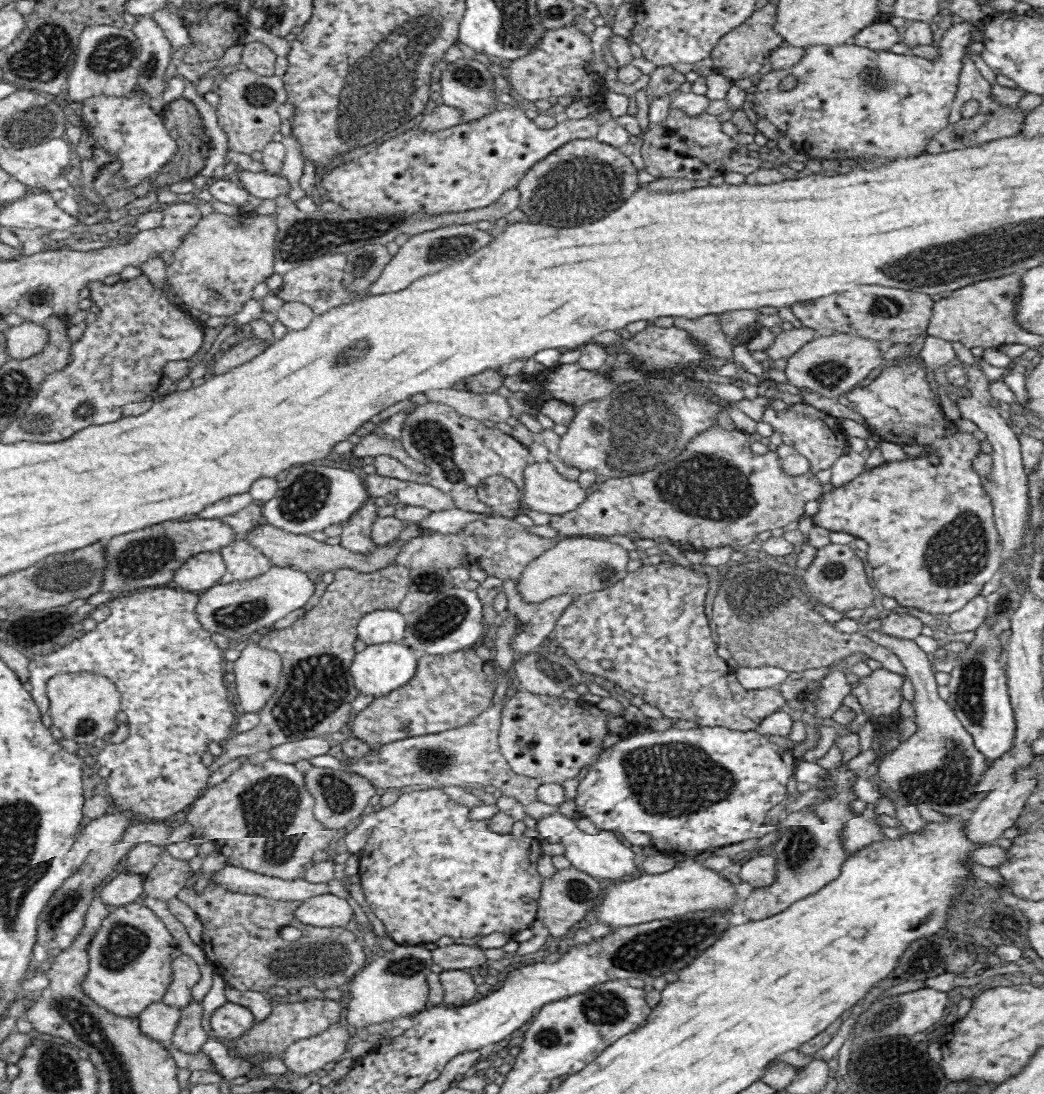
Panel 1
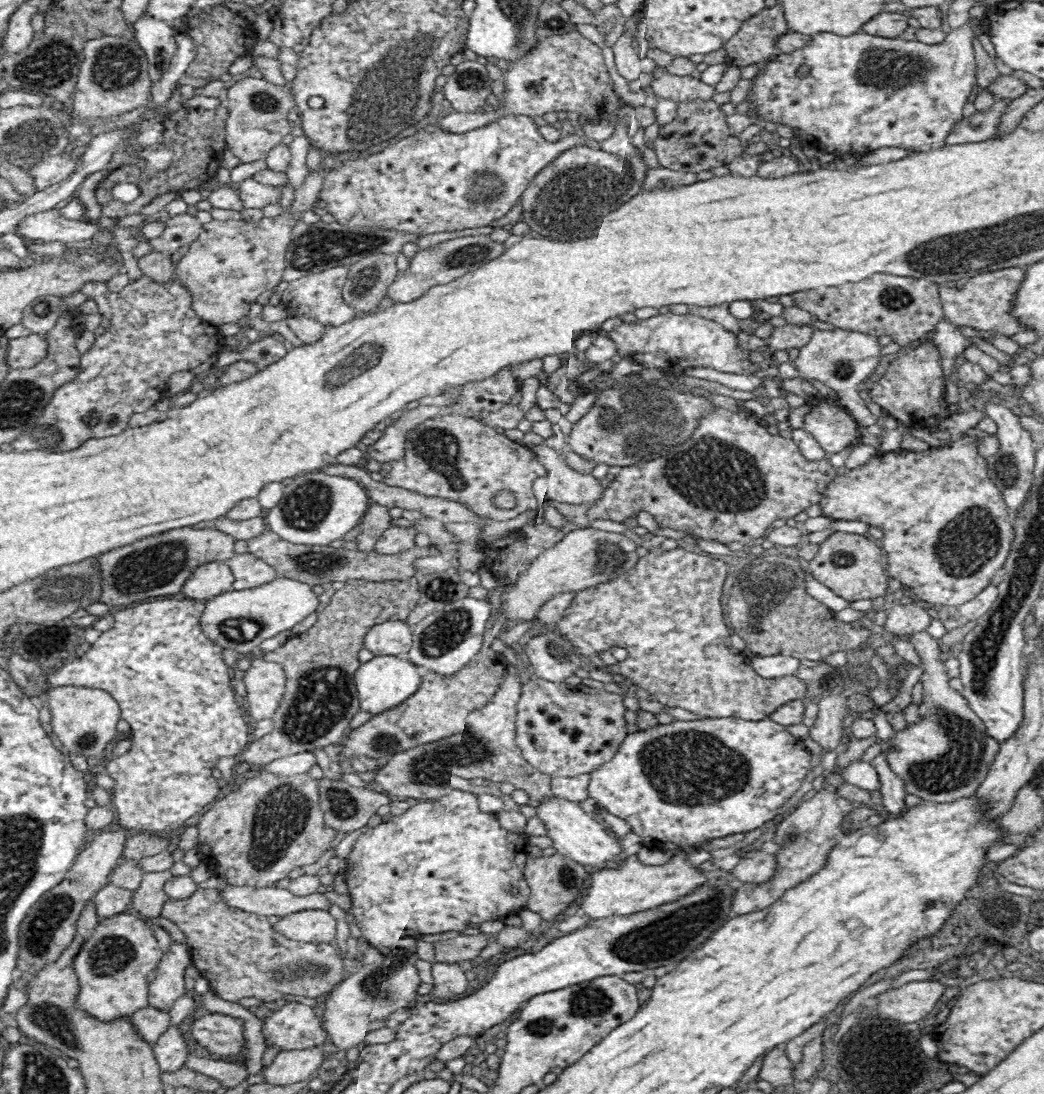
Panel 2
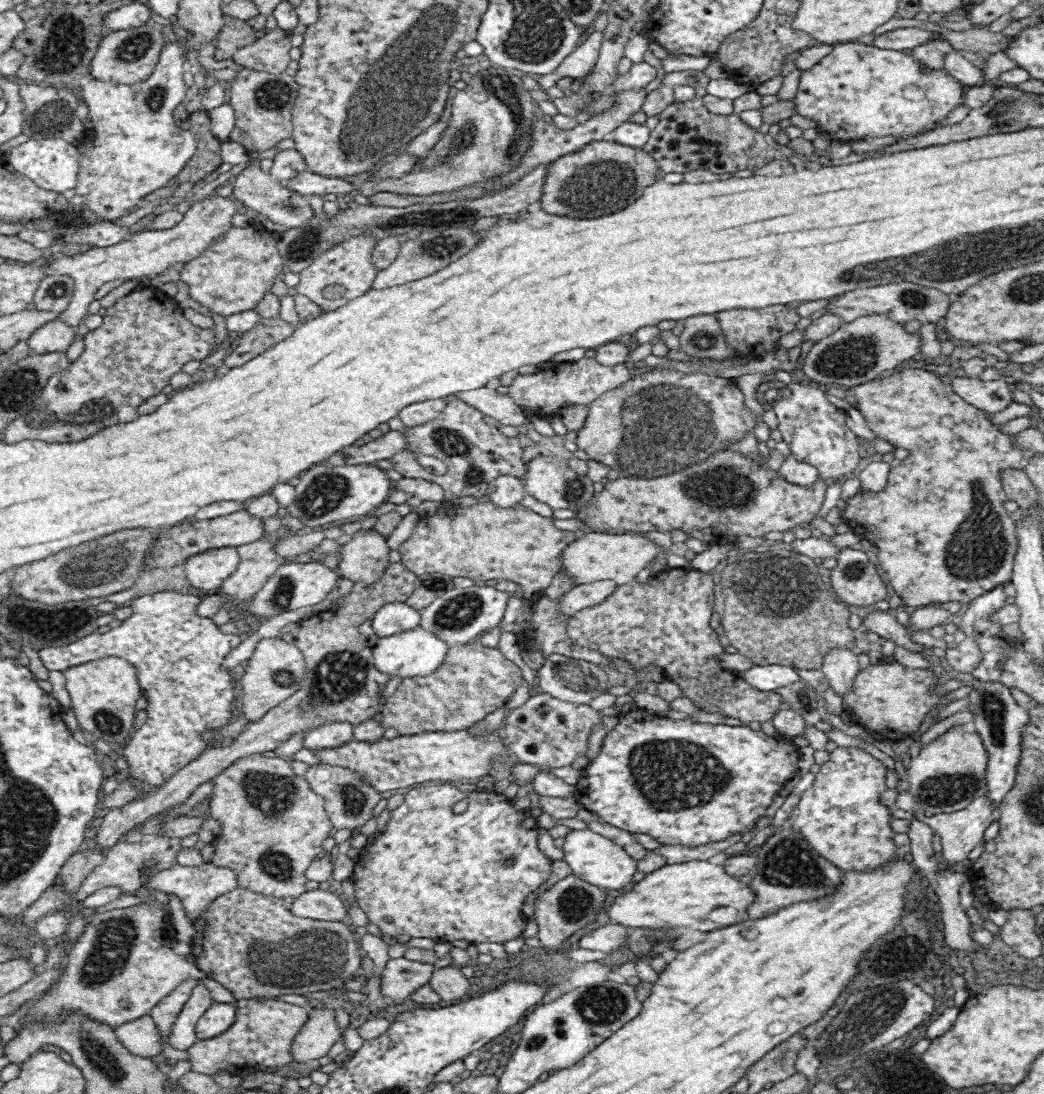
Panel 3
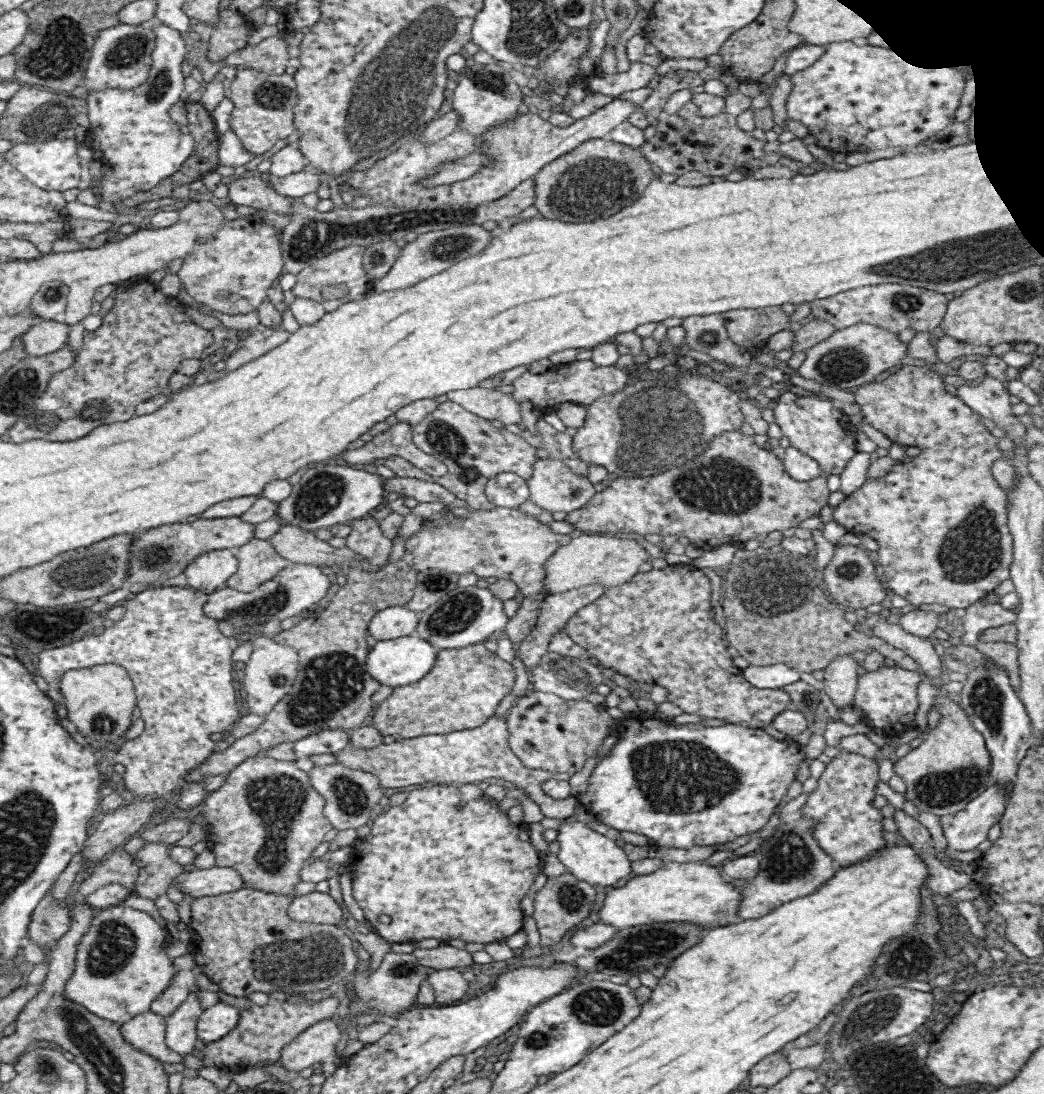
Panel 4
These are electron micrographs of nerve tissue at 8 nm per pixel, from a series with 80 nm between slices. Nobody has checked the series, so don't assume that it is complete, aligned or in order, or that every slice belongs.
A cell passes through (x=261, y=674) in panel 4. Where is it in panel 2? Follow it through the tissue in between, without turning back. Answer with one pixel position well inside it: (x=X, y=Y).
(x=264, y=681)

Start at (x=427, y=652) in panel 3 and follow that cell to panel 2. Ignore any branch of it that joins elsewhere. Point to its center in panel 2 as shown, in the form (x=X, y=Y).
(x=382, y=682)

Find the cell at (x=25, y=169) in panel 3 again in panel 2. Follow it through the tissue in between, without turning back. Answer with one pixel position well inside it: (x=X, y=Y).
(x=53, y=169)

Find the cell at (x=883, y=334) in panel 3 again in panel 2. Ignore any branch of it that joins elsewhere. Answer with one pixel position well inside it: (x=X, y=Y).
(x=842, y=360)

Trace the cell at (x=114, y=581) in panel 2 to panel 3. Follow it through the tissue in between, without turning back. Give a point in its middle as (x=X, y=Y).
(x=181, y=543)

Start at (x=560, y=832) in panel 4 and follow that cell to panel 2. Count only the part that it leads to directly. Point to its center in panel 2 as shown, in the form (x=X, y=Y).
(x=584, y=840)

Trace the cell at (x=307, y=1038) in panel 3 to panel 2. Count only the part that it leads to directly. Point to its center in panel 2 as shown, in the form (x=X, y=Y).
(x=289, y=1067)

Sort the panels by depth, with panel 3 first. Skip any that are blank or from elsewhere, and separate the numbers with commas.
3, 4, 1, 2

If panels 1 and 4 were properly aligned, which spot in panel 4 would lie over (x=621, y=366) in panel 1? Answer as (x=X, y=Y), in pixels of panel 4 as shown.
(x=632, y=365)

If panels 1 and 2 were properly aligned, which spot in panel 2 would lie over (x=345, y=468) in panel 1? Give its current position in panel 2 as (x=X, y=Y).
(x=353, y=477)

